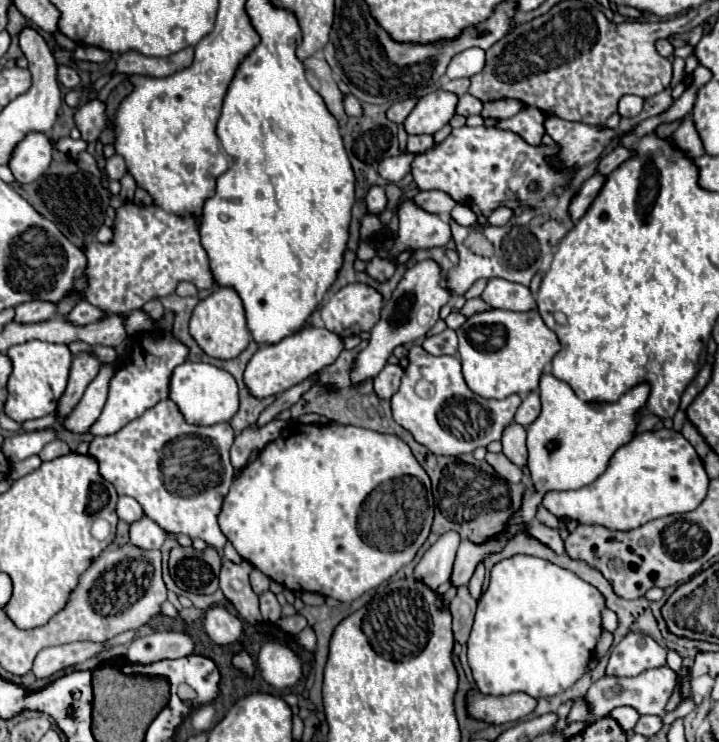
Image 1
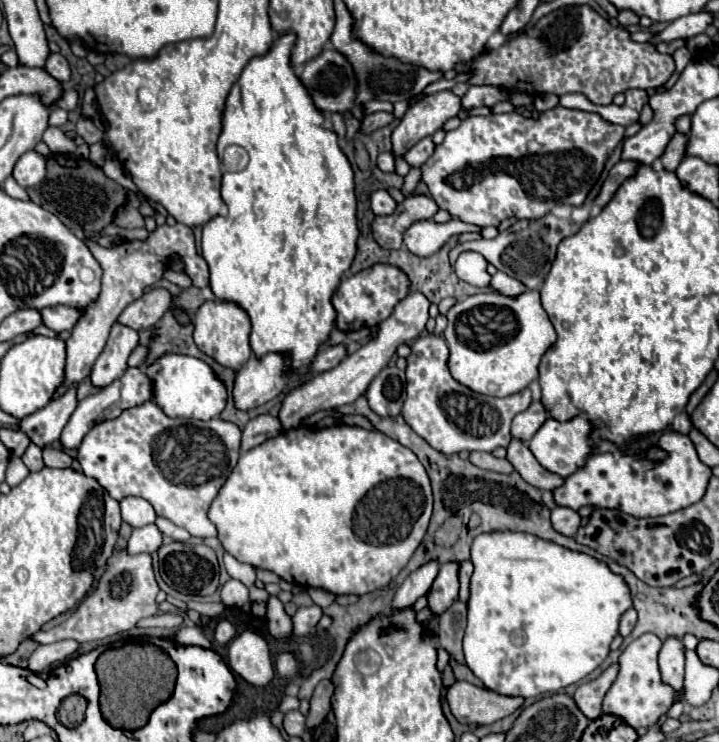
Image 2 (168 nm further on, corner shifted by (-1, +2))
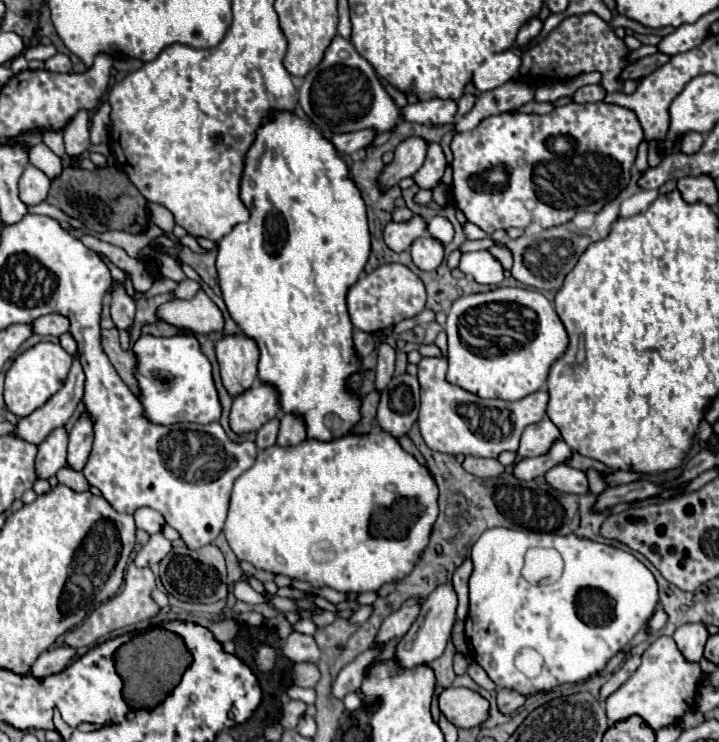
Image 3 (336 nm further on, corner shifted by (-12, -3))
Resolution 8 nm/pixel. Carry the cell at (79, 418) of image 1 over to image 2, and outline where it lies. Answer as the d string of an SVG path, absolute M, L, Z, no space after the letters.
M115 321L111 327L107 345L101 351L101 355L95 361L95 367L91 371L93 385L107 387L117 377L121 377L121 373L125 373L125 369L127 369L127 357L137 345L139 345L137 331Z

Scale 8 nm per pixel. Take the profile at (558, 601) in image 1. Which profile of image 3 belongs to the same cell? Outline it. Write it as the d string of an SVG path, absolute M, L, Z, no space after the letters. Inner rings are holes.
M490 528L472 546L472 562L474 572L470 576L470 612L466 618L470 654L498 688L510 688L524 696L532 696L540 690L552 690L562 684L578 684L600 674L608 660L642 630L658 602L658 584L652 572L638 558L634 558L630 552L584 540L574 534L558 536L528 530ZM534 546L550 546L560 552L564 560L564 572L556 582L538 586L522 578L520 570L524 566L524 554ZM522 648L534 648L544 658L542 672L536 678L526 678L514 666L514 658Z

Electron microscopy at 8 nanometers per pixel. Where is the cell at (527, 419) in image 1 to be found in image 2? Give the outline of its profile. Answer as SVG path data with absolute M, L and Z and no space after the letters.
M533 401L525 413L519 413L511 423L511 435L523 443L529 443L539 427L547 421L547 411L541 401Z

